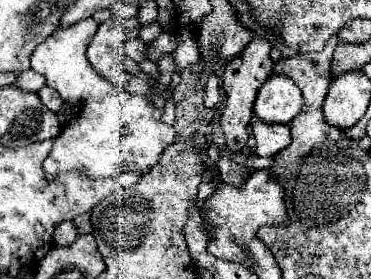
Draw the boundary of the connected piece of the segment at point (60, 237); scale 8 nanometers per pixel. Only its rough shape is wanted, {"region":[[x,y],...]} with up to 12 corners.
{"region":[[73,221],[55,227],[55,245],[71,245],[79,237]]}

